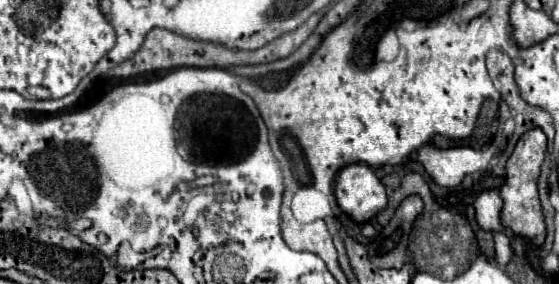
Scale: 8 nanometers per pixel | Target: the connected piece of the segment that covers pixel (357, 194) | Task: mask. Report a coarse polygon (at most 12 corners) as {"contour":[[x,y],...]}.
{"contour":[[364,163],[344,167],[334,191],[356,223],[388,203],[382,181]]}

